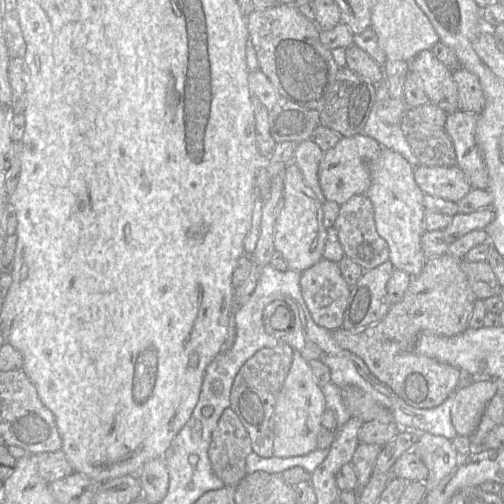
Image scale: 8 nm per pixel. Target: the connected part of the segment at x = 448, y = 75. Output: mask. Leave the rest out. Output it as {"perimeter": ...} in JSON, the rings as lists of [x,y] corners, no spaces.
{"perimeter":[[[423,50],[411,59],[408,70],[416,74],[429,102],[447,114],[460,110],[453,71],[441,63],[431,50]]]}

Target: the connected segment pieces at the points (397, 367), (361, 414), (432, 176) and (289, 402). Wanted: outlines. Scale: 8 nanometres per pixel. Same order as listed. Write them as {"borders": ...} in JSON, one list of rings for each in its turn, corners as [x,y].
{"borders":[[[[447,253],[427,259],[419,275],[412,277],[402,300],[391,305],[381,321],[361,331],[343,328],[332,331],[342,349],[360,357],[377,379],[414,408],[429,409],[442,404],[455,392],[462,374],[456,367],[414,351],[420,333],[452,337],[469,328],[468,322],[477,298],[461,268],[461,260]]],[[[348,385],[341,389],[341,394],[352,417],[358,418],[362,422],[377,420],[382,423],[390,423],[394,421],[391,412],[361,388]]],[[[418,165],[414,170],[414,178],[425,195],[455,203],[472,190],[467,177],[457,165],[451,167]]],[[[293,351],[289,372],[285,378],[274,408],[273,421],[273,456],[287,458],[303,456],[317,449],[317,435],[323,428],[321,417],[326,409],[322,389],[317,385],[309,362],[299,351]]]]}

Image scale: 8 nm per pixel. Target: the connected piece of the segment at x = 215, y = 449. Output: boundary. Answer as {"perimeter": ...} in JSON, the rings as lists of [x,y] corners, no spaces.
{"perimeter":[[[226,408],[212,432],[208,457],[225,486],[235,486],[247,475],[246,458],[252,453],[248,432],[231,408]]]}

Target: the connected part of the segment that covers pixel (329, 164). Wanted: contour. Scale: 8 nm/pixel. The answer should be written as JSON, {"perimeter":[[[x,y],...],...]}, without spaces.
{"perimeter":[[[360,133],[341,137],[334,147],[324,152],[318,168],[318,178],[326,200],[342,205],[355,195],[365,195],[371,185],[381,148],[374,138]]]}

